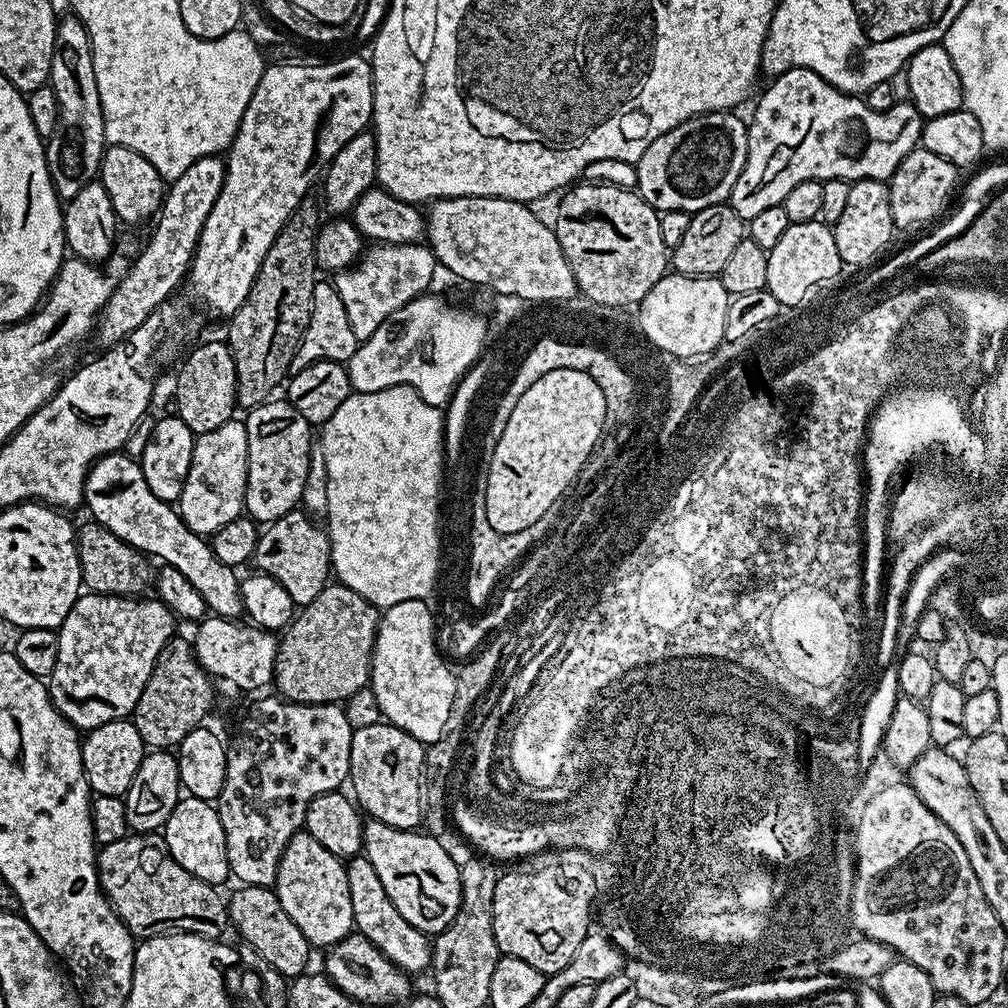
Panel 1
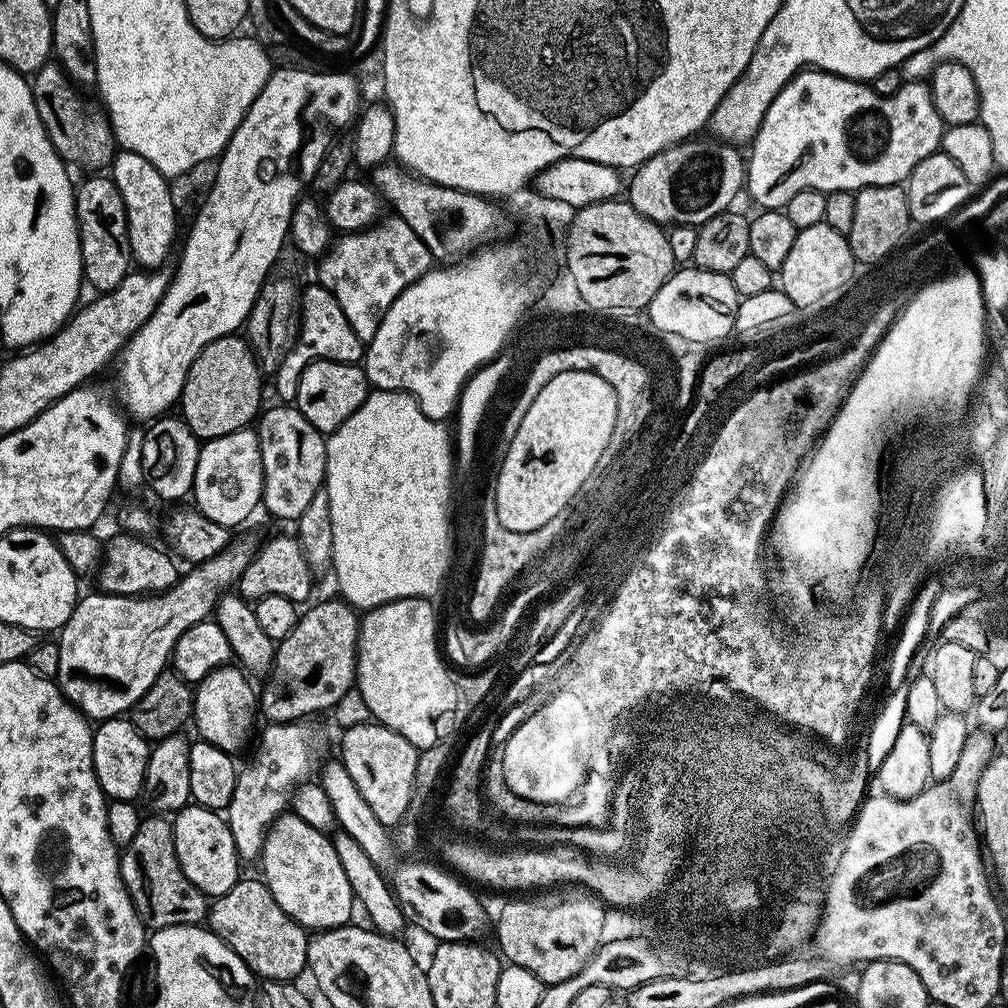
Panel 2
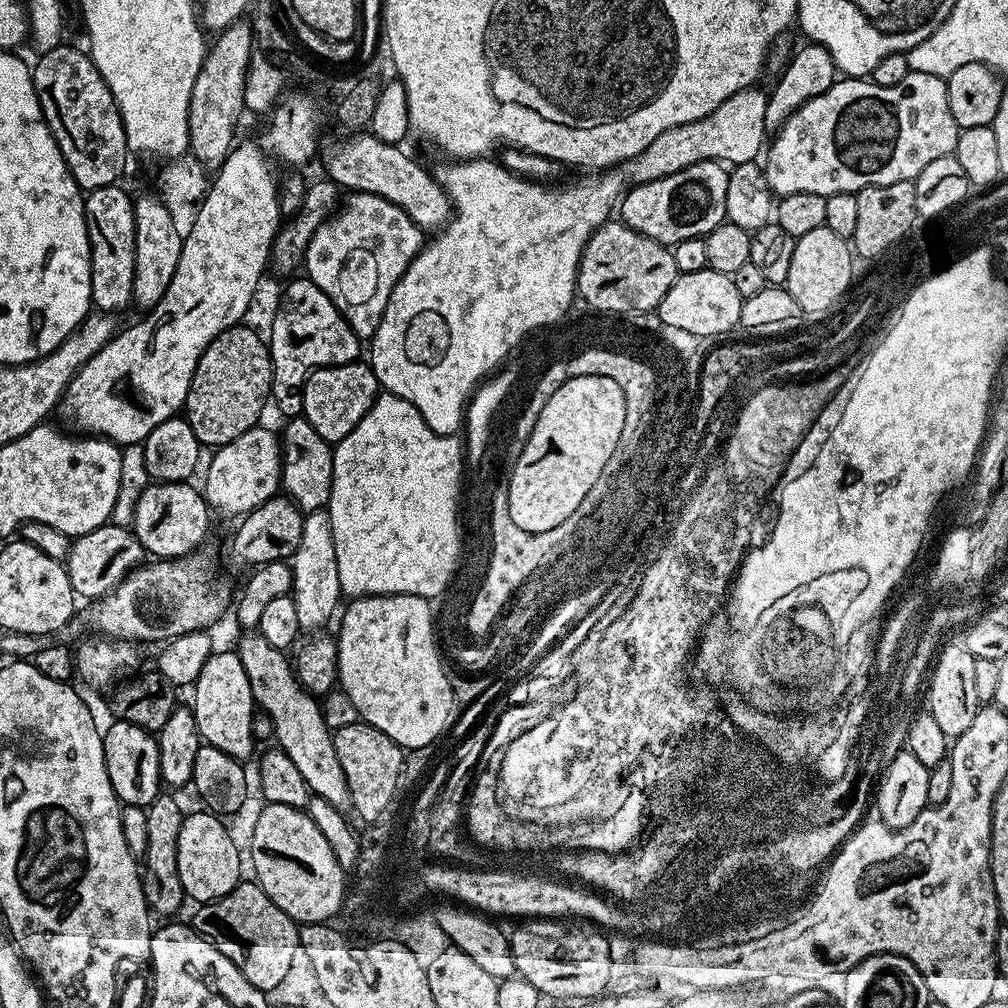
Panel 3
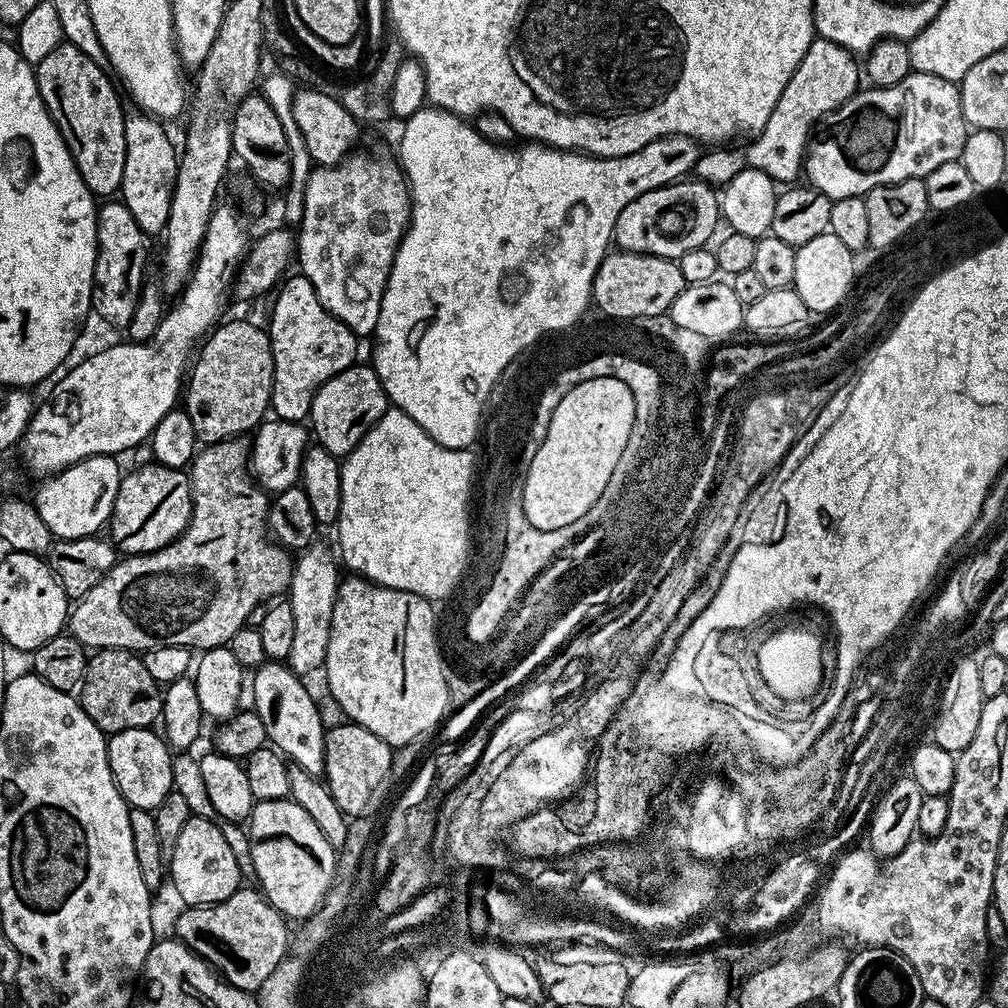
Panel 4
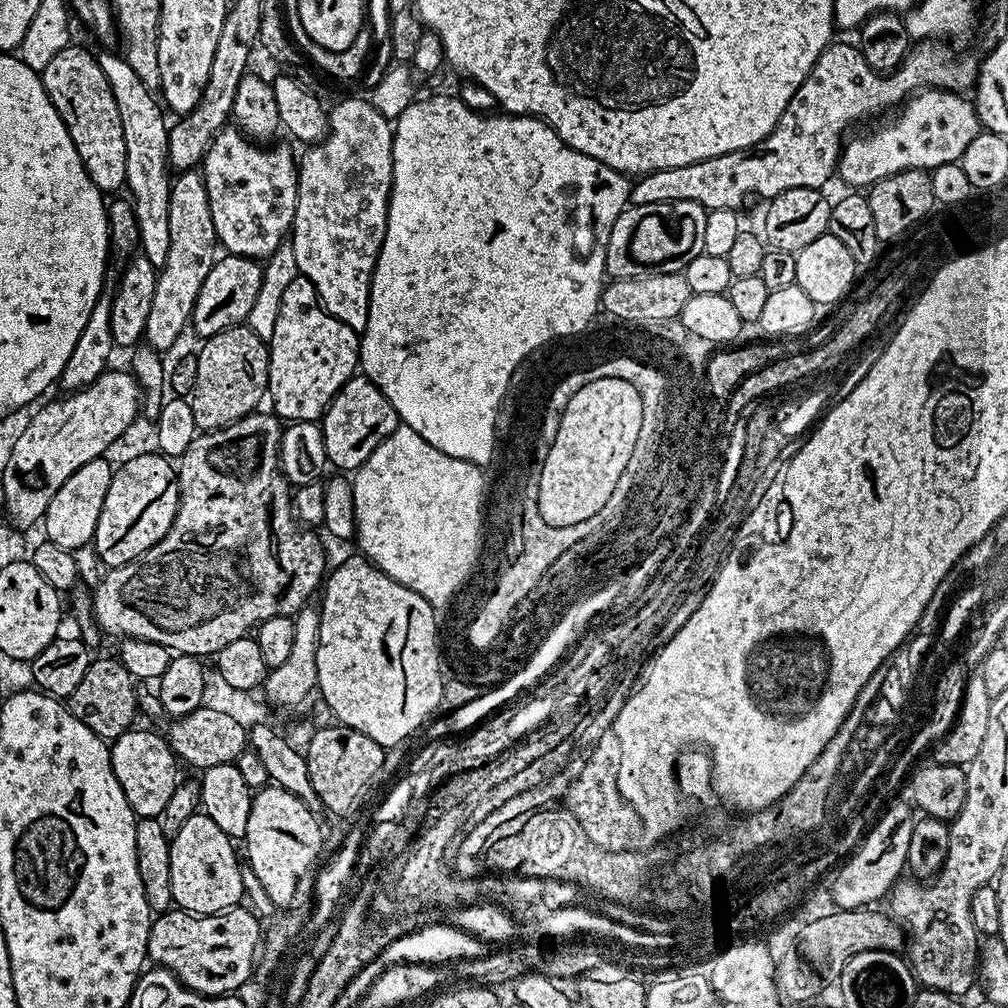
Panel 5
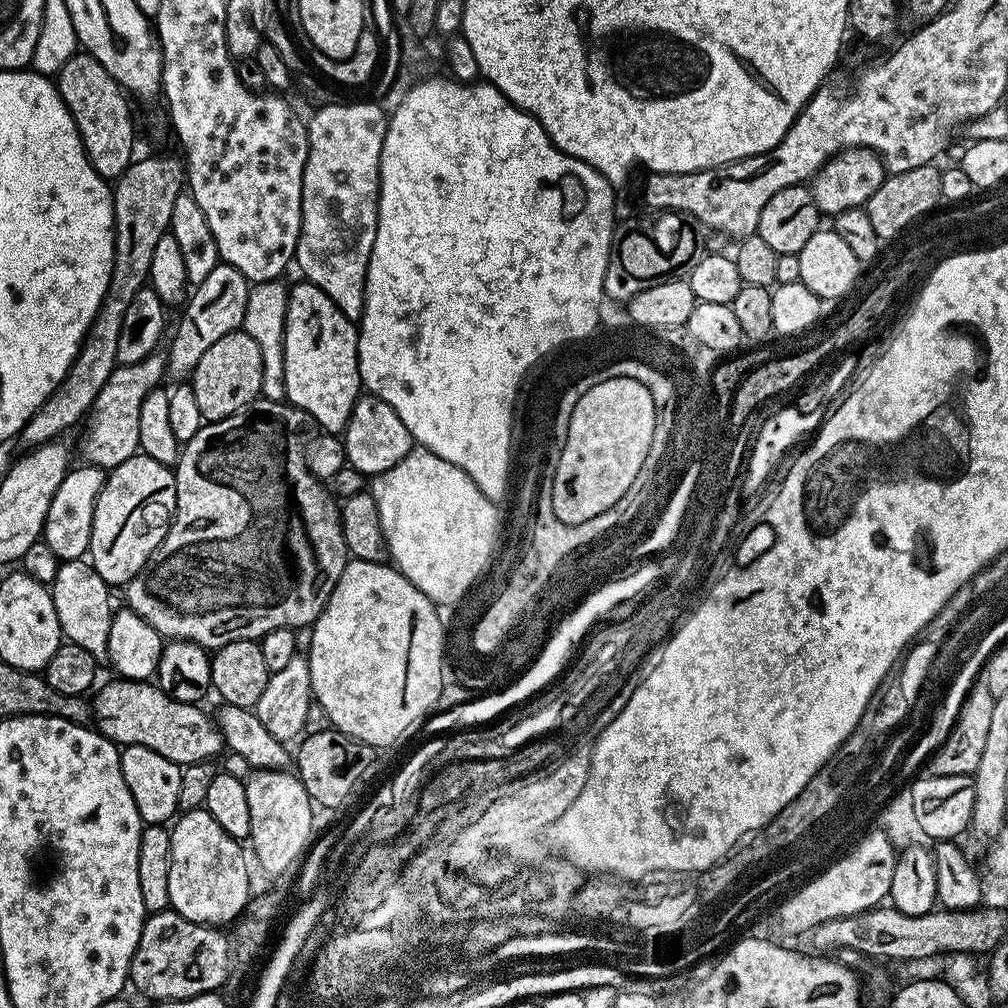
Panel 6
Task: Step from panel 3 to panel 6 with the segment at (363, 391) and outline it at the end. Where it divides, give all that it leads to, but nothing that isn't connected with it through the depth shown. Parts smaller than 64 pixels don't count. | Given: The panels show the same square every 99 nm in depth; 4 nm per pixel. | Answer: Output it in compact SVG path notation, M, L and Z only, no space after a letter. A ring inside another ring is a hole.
M371 394L361 395L356 401L348 425L344 427L342 439L347 467L358 470L365 478L380 476L390 470L390 466L400 462L414 447L410 430L406 430L402 418L398 418L398 414L394 414L386 402Z

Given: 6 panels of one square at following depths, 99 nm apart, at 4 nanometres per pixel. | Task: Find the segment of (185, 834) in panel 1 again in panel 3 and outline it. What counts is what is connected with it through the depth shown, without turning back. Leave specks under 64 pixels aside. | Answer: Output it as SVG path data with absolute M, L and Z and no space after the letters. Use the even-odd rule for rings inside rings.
M189 811L182 822L182 830L176 839L176 857L178 858L178 878L182 878L185 897L189 901L207 902L221 900L234 891L241 883L240 852L228 833L221 817L207 811Z

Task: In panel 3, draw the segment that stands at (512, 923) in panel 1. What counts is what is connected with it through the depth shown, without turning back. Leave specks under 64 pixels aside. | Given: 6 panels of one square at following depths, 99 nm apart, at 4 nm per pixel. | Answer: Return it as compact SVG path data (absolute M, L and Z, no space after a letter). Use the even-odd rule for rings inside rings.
M528 918L517 924L520 925L510 932L515 975L530 982L530 986L534 986L541 997L587 1002L609 991L609 984L614 977L614 952L610 940L608 944L609 937L603 931L592 926L571 928L568 925L571 923L556 918Z

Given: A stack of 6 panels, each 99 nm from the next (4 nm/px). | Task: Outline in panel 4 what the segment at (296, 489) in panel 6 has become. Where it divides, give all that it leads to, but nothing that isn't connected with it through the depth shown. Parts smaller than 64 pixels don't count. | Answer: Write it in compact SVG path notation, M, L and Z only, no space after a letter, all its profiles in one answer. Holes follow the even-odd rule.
M244 438L223 440L217 444L201 447L195 453L195 457L190 464L192 517L186 526L186 530L177 540L172 541L165 548L158 549L157 552L146 552L139 556L125 555L123 558L117 559L112 569L85 596L79 597L75 601L74 607L70 612L70 634L79 644L84 645L85 649L88 650L125 648L137 654L143 653L149 648L161 648L162 646L182 646L189 650L205 650L207 648L222 647L234 638L234 634L238 634L240 628L245 627L249 623L248 615L256 607L259 609L265 602L275 601L289 591L292 582L294 560L290 555L289 549L280 547L279 544L270 539L270 533L268 531L268 506L270 496L250 475L249 464L250 444Z

